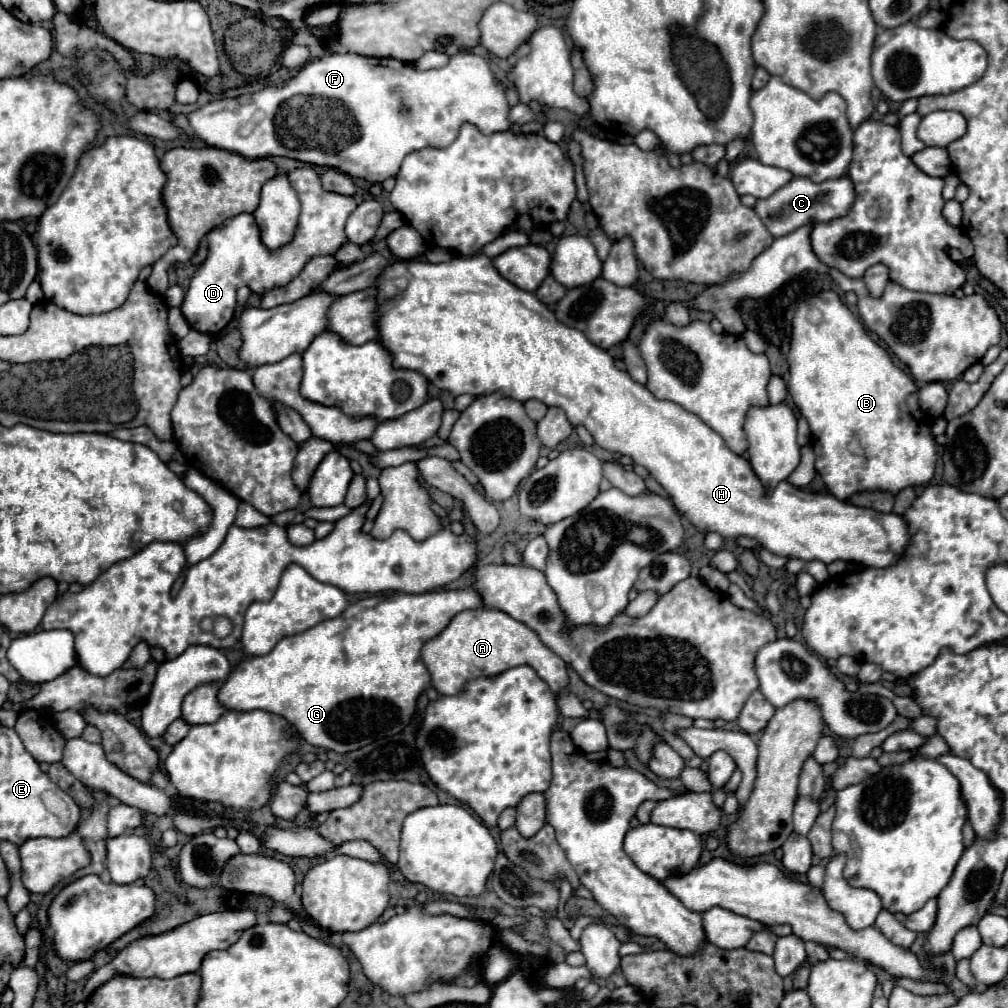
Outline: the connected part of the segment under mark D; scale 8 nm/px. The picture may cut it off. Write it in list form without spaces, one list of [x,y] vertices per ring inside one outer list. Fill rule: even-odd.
[[[296,168],[288,174],[288,180],[292,186],[304,186],[300,222],[290,244],[276,252],[268,252],[260,240],[260,232],[252,214],[238,214],[206,236],[210,244],[208,258],[202,268],[192,274],[188,294],[182,304],[182,314],[194,330],[204,334],[222,332],[234,318],[236,290],[240,286],[248,286],[252,292],[262,294],[268,288],[288,284],[312,256],[334,254],[346,242],[344,224],[358,206],[358,200],[354,196],[342,196],[324,190],[320,176],[312,168]]]

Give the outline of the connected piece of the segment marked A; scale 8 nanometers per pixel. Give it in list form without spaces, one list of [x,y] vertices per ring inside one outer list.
[[[478,608],[456,614],[436,638],[424,644],[422,662],[428,666],[432,686],[444,696],[456,696],[466,690],[468,682],[484,676],[496,676],[516,666],[532,666],[536,674],[550,686],[554,696],[568,688],[568,672],[564,660],[548,650],[548,646],[540,642],[532,628],[524,626],[502,610]]]

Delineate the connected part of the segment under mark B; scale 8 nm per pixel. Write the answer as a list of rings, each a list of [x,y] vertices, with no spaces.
[[[820,292],[798,306],[792,322],[788,364],[788,392],[798,412],[810,424],[812,448],[816,452],[816,472],[822,476],[830,494],[840,500],[864,490],[898,494],[904,488],[926,486],[932,480],[936,468],[936,440],[932,436],[932,420],[920,410],[914,380],[892,362],[890,354],[882,346],[868,336],[860,320],[856,320],[854,314],[840,302],[836,292]]]

